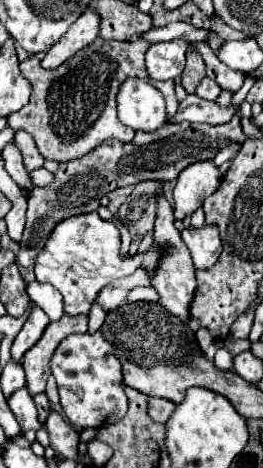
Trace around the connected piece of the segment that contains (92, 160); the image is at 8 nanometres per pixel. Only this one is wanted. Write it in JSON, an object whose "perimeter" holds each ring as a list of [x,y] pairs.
{"perimeter":[[[236,115],[230,123],[218,125],[218,127],[190,125],[188,131],[176,133],[168,139],[162,139],[150,145],[136,145],[136,143],[122,143],[116,139],[108,139],[104,141],[104,145],[100,145],[100,149],[84,155],[82,159],[60,163],[54,183],[48,187],[32,189],[28,197],[28,217],[26,217],[26,227],[22,235],[22,249],[16,255],[16,263],[22,267],[24,279],[28,283],[34,281],[34,259],[44,249],[50,233],[60,221],[68,217],[76,217],[80,213],[98,211],[100,197],[108,195],[110,191],[118,187],[128,187],[132,183],[140,183],[146,179],[174,181],[178,173],[186,169],[188,165],[196,161],[204,161],[204,159],[214,159],[218,149],[222,149],[228,141],[244,143],[246,135],[242,133],[238,119],[240,117]]]}

